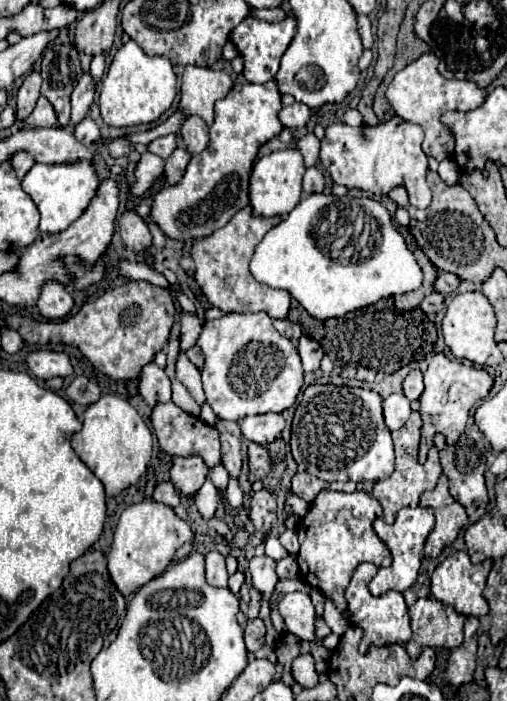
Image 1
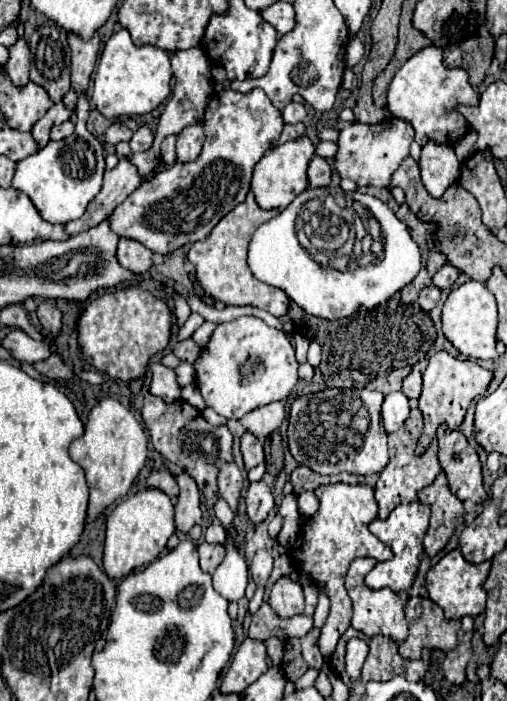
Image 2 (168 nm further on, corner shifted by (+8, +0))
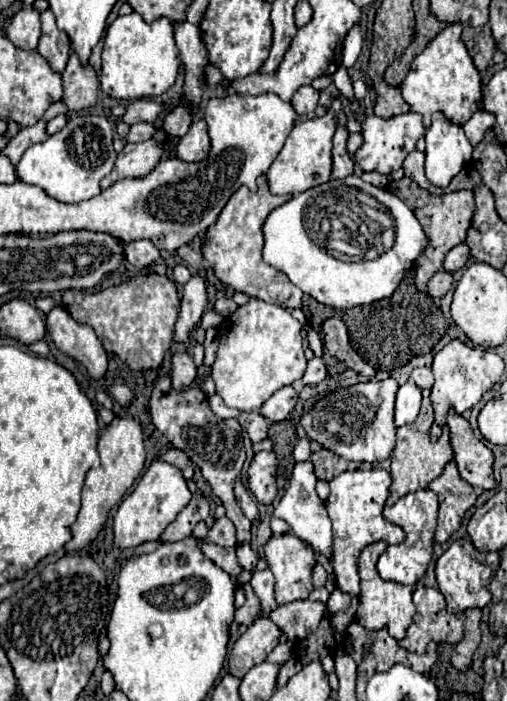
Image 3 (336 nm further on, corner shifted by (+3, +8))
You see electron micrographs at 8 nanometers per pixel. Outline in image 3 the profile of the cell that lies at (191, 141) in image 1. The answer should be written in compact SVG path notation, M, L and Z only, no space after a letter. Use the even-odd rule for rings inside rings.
M203 118L195 120L189 128L189 132L179 140L177 144L177 158L185 162L199 162L207 158L209 154L209 136L207 136L207 124Z

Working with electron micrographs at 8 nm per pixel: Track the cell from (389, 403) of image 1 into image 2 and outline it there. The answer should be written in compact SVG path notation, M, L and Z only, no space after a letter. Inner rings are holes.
M390 392L382 404L382 420L386 426L386 432L396 432L408 418L410 404L404 392Z

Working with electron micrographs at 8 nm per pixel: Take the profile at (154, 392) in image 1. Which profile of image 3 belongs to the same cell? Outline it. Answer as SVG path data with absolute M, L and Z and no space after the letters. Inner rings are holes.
M175 352L171 356L171 372L169 372L169 378L171 378L171 386L179 392L183 392L185 388L189 388L193 384L197 376L197 366L193 364L193 360L187 356L187 354L181 354L181 352Z

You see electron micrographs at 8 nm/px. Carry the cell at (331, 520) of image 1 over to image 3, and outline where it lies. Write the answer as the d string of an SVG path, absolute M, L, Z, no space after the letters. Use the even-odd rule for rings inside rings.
M353 470L353 472L343 472L335 476L331 482L331 494L325 500L329 518L333 522L333 556L331 556L331 566L335 570L335 580L341 592L349 594L351 604L349 608L337 612L331 616L331 630L337 642L343 640L347 626L353 622L357 606L359 606L359 574L357 574L357 560L359 554L365 546L373 542L387 542L387 544L401 544L405 538L403 530L383 518L383 506L389 496L389 484L391 476L387 470Z

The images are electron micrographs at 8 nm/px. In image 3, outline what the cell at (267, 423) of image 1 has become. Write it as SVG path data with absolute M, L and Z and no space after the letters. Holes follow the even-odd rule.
M285 386L277 390L267 402L263 402L259 412L267 422L279 422L289 416L295 402L297 402L297 392L293 390L293 386Z

